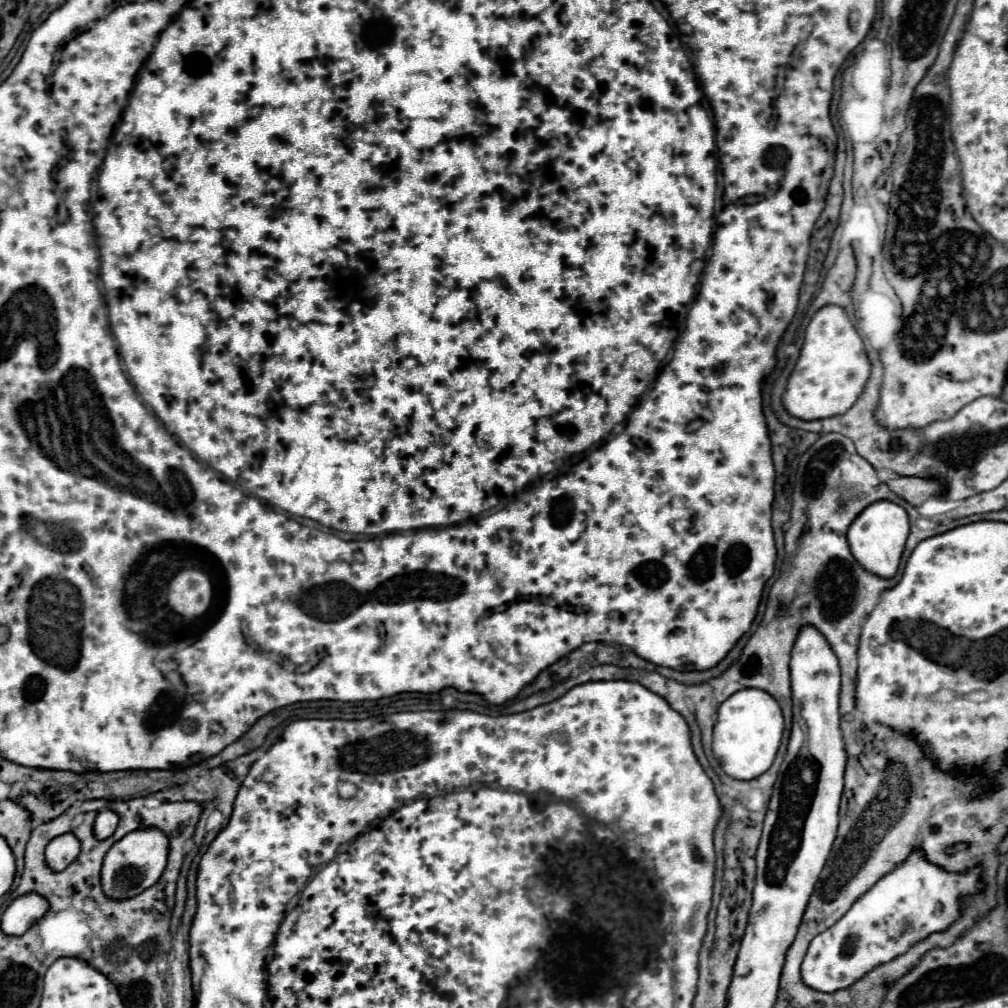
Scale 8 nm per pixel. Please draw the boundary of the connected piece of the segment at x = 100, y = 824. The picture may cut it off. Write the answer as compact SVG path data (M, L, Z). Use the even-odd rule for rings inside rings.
M102 810L98 812L98 818L94 822L94 834L96 838L104 840L108 836L114 834L114 830L118 828L118 814L112 812L112 810Z

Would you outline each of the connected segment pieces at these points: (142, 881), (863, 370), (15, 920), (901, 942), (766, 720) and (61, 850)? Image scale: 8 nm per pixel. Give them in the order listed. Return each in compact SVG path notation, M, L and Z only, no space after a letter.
M144 828L144 830L134 830L130 834L126 834L122 840L118 840L108 850L104 864L102 864L102 888L104 888L106 896L124 900L124 898L132 898L132 896L144 892L152 884L156 884L166 868L168 852L170 852L170 840L158 828Z
M828 304L814 314L806 328L804 346L796 368L788 378L788 390L782 402L792 416L802 420L838 416L846 412L846 408L854 406L854 400L858 400L866 380L870 378L870 368L862 338L854 330L846 310L842 306Z
M28 892L26 896L18 896L2 916L2 930L6 934L20 936L32 924L36 924L48 910L50 904L46 904L46 898L38 896L38 892Z
M910 852L902 864L862 894L832 928L810 942L802 962L804 984L820 992L848 988L874 968L902 956L930 934L944 932L962 916L962 900L984 892L982 874L982 864L966 872L948 872L938 864L930 864L926 856Z
M744 688L722 702L718 708L718 724L714 726L714 756L722 770L736 780L754 780L764 774L780 748L784 734L784 718L778 702L764 690Z
M68 832L62 836L56 836L46 846L46 862L52 870L64 870L68 868L78 856L78 838Z

